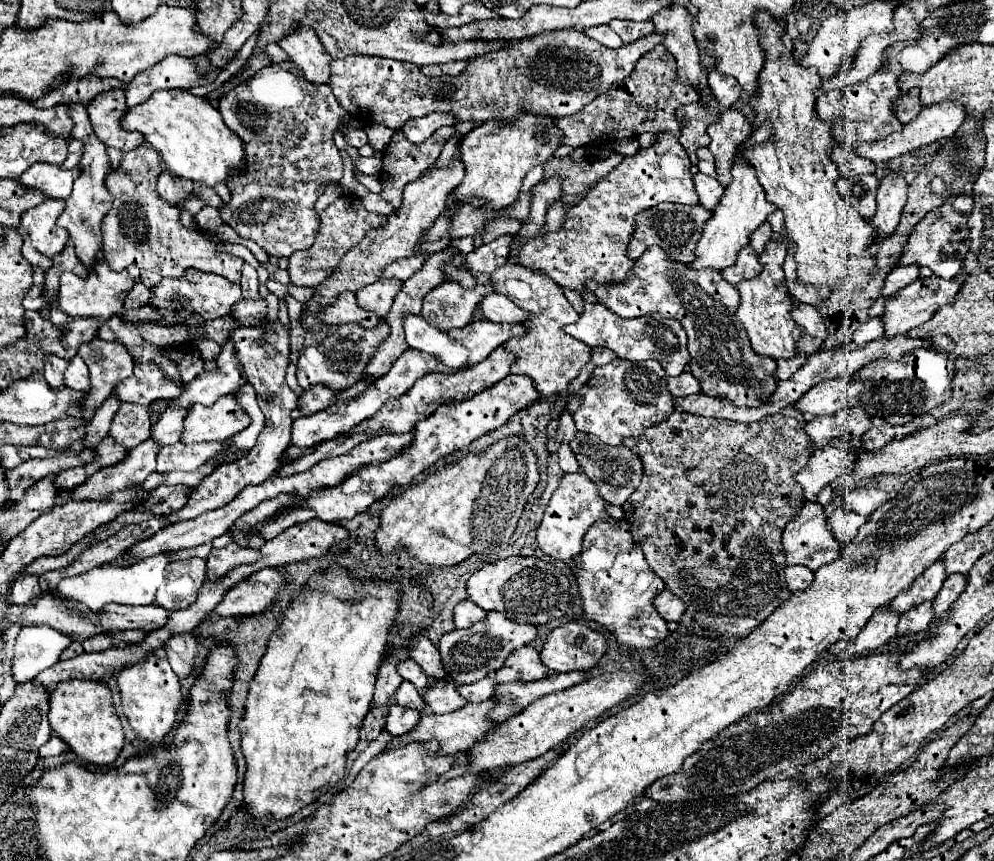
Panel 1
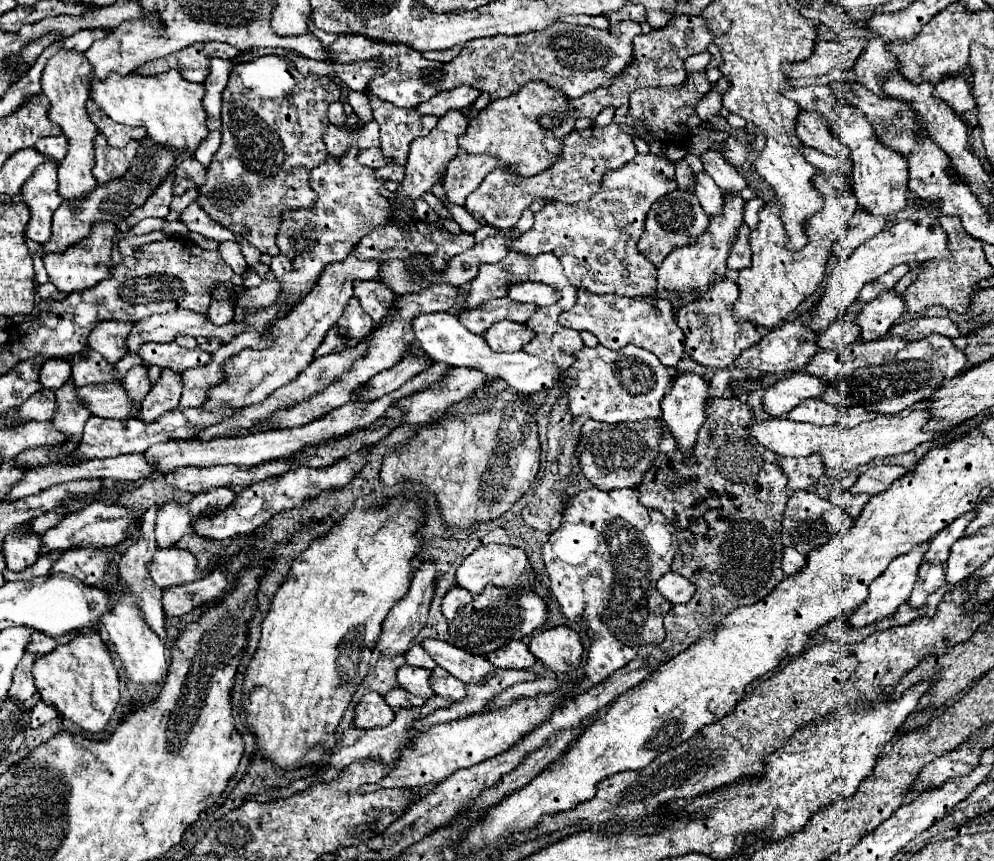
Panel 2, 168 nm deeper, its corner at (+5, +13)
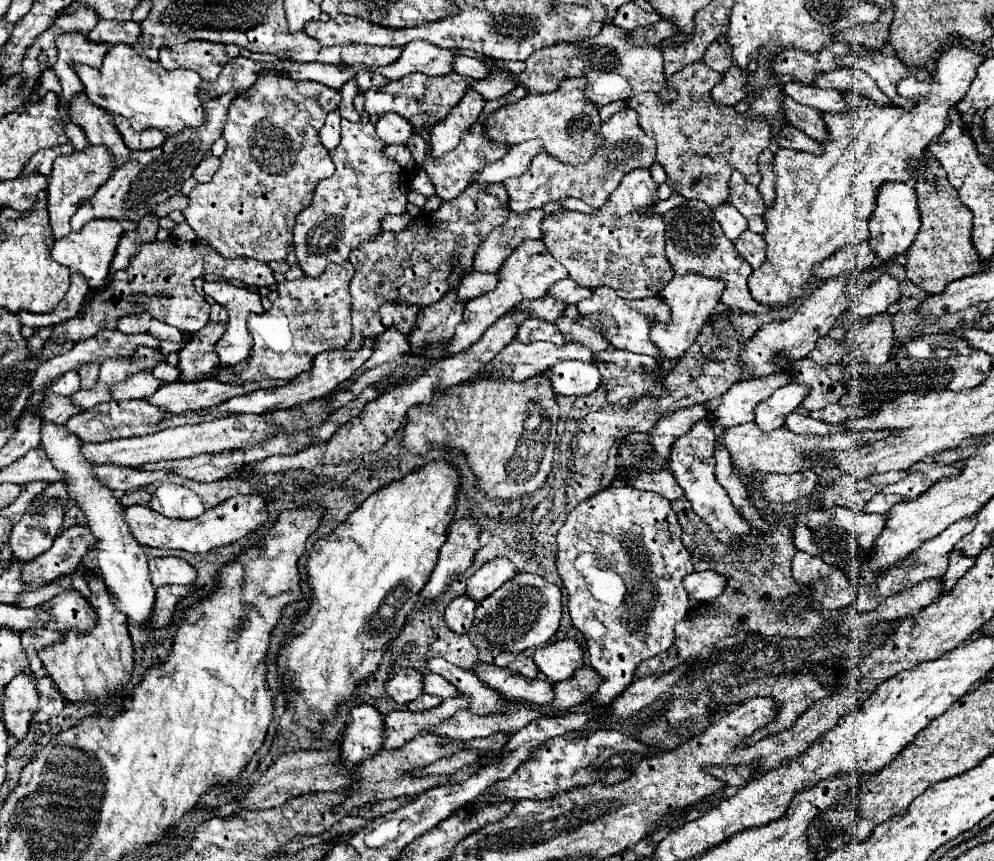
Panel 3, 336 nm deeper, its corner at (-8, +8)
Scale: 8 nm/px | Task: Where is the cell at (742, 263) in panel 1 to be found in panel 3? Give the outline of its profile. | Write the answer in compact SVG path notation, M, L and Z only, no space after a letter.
M745 231L741 233L741 237L735 241L735 247L739 249L739 253L743 255L743 259L753 267L759 269L761 263L765 261L765 241L759 233L753 231Z

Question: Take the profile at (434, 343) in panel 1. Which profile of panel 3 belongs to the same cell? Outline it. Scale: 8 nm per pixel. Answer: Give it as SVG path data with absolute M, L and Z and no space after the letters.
M557 361L545 373L557 395L589 395L601 385L599 371L593 363L583 361Z

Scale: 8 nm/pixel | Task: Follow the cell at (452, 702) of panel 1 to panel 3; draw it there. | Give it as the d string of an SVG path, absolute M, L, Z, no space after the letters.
M401 669L387 681L387 695L397 703L409 703L421 697L425 693L421 685L421 675L423 673L417 669Z

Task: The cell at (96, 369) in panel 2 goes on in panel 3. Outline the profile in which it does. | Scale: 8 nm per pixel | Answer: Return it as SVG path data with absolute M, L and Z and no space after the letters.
M135 373L129 375L125 381L113 385L113 399L125 401L125 399L143 399L155 393L155 389L161 385L151 373Z

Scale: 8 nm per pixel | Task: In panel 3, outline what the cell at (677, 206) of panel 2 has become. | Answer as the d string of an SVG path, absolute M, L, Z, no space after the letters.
M685 201L675 209L663 215L665 221L665 255L675 273L699 273L705 277L717 277L725 281L725 291L721 295L721 303L731 309L741 309L743 313L767 313L767 305L753 301L747 289L747 277L753 273L751 265L741 257L735 249L733 241L729 241L721 227L713 217L713 209L703 201Z

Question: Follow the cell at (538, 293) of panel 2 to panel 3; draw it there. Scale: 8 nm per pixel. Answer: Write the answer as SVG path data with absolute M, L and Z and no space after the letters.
M563 279L563 281L555 283L555 285L549 289L547 297L555 297L555 299L561 299L563 303L571 305L571 303L579 303L581 299L587 299L591 293L593 293L591 289L579 287L579 285L577 285L575 281L571 281L571 279Z

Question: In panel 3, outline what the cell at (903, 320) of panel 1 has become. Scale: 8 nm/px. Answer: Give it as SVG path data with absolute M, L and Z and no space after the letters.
M893 315L869 317L863 325L849 329L847 341L855 341L857 347L841 363L869 363L883 365L891 359L893 349Z

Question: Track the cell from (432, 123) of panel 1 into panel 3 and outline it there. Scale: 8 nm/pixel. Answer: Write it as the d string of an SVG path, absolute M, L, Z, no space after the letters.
M491 73L489 77L485 77L481 81L473 81L469 85L469 89L477 91L485 101L489 101L489 99L497 99L497 97L507 95L511 89L515 89L515 83L501 77L499 73Z

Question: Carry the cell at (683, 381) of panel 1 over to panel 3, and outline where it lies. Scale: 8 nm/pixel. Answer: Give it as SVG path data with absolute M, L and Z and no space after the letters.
M709 411L709 417L703 417L701 421L693 423L693 429L689 429L685 437L677 437L669 455L669 469L675 475L681 489L685 491L685 497L691 501L693 511L709 525L709 529L715 533L719 541L731 545L737 535L749 533L749 523L737 515L727 491L717 483L713 449L715 449L715 433L713 433L713 419Z

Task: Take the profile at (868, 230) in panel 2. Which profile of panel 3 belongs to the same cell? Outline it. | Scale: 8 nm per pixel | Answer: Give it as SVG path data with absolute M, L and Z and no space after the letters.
M863 241L859 245L843 247L841 251L833 253L833 257L819 263L813 269L813 279L823 281L823 279L837 277L841 273L857 273L857 271L871 267L873 263L875 263L875 253L871 249L869 241Z

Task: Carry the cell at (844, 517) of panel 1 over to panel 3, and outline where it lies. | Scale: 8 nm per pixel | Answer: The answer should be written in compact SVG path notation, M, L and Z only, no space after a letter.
M879 493L879 495L875 495L867 505L865 505L865 513L877 513L877 515L883 515L883 513L887 513L889 509L891 509L891 505L895 505L895 503L899 503L899 501L903 501L905 497L899 497L899 495L883 495L883 493Z

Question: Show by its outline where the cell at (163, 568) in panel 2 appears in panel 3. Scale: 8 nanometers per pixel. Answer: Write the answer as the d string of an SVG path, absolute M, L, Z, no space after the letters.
M155 557L149 561L151 581L161 585L191 585L197 579L197 571L181 557Z

